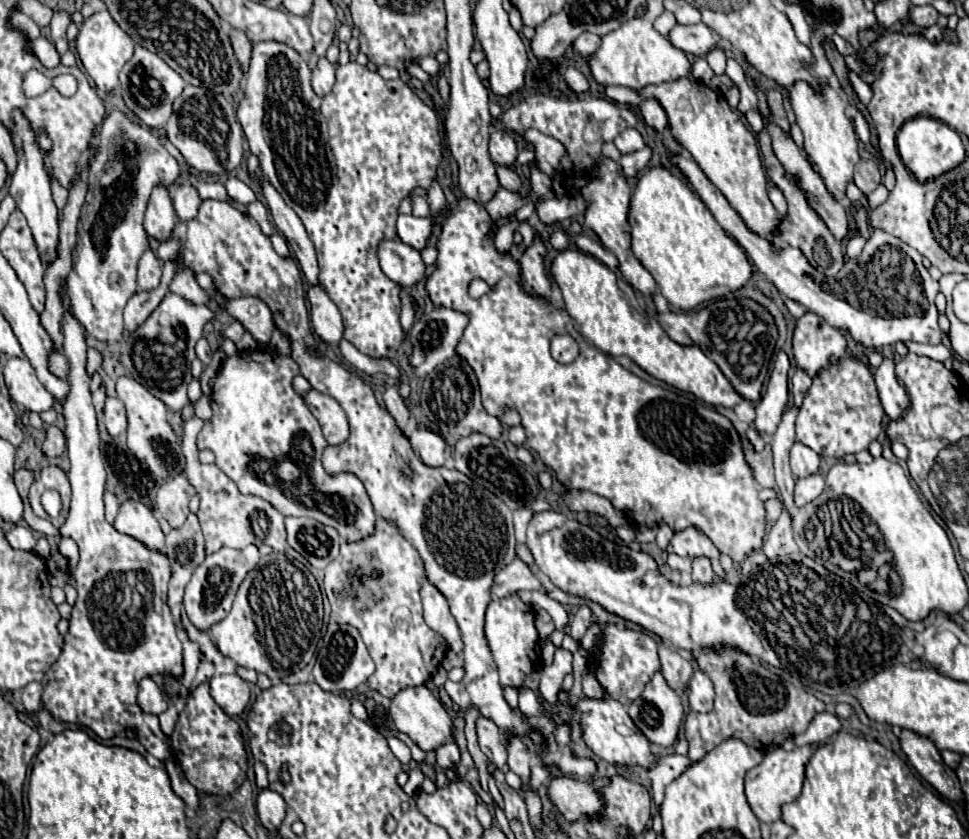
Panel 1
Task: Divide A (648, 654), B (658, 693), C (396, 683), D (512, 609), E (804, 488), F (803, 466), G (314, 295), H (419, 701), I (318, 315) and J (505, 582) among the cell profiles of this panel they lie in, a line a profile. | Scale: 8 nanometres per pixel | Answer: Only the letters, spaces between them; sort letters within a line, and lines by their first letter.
A
B
C
D
E
F
G I
H
J

